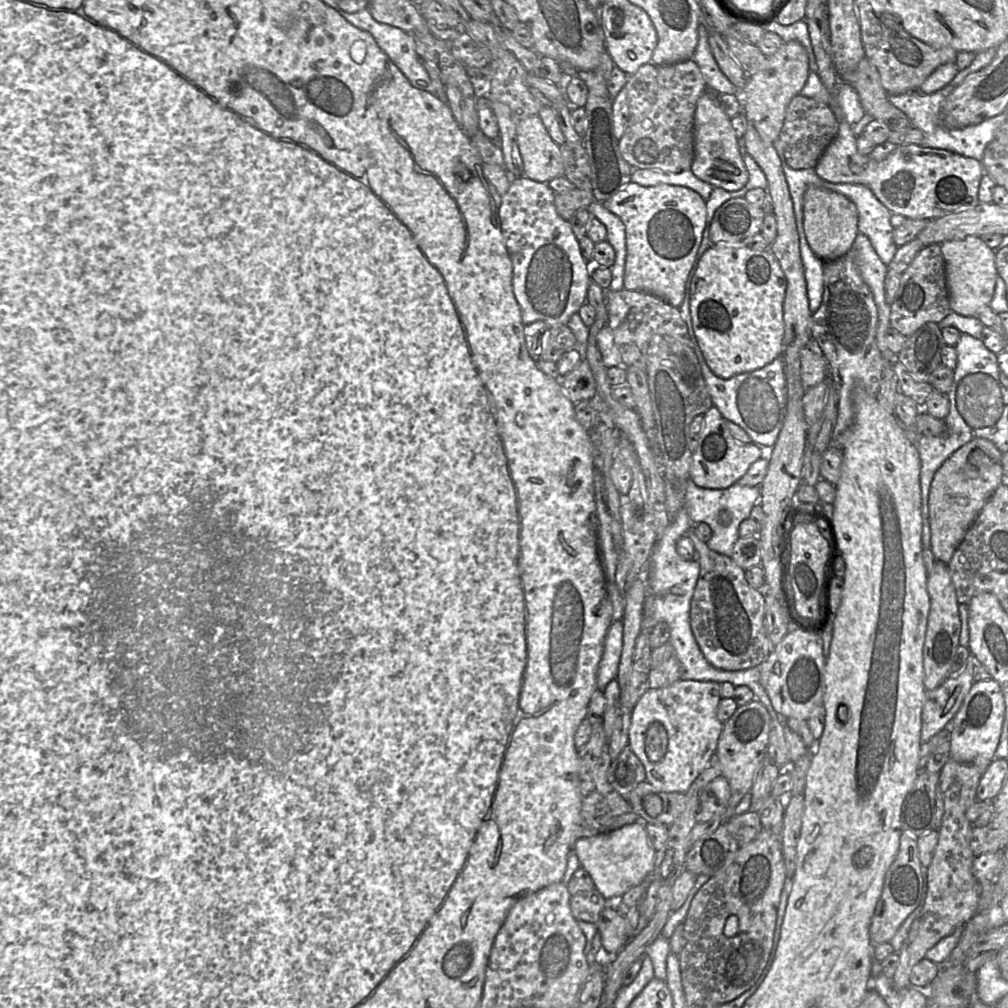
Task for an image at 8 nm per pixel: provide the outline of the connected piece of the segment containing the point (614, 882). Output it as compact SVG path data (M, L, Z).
M636 821L606 834L575 840L578 860L591 876L595 888L609 901L617 902L630 888L641 885L655 869L657 852L652 847L644 823Z

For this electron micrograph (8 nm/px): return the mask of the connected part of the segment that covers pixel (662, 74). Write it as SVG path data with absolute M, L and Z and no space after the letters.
M692 60L659 66L655 103L647 114L630 116L628 126L619 140L624 160L632 168L664 173L689 170L694 158L694 114L697 101L705 91L703 75Z

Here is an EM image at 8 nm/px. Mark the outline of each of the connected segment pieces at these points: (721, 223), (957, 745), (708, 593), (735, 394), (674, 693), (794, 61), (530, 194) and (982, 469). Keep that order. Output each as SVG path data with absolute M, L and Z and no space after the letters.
M745 197L727 200L715 212L710 225L711 246L747 246L747 241L762 229L764 210L750 204Z
M994 679L973 683L961 707L949 725L950 759L960 763L971 763L986 770L995 758L1005 715L1002 685Z
M696 526L686 532L693 541L696 553L694 560L701 566L700 576L691 601L691 627L703 655L714 667L727 671L745 670L760 665L770 655L773 646L765 629L765 597L761 590L753 588L747 581L745 570L732 557L711 550L696 534Z
M695 259L687 278L685 297L679 307L679 311L681 317L687 324L689 336L701 365L702 374L713 404L726 420L730 420L742 427L750 436L753 443L773 448L778 440L786 415L787 383L784 359L783 357L778 357L760 369L741 373L729 379L718 377L712 372L695 335L690 311L691 280L695 274L697 265L698 262L697 259Z
M680 679L666 687L649 688L634 706L631 712L628 745L643 764L646 781L655 788L663 792L685 794L716 753L724 726L717 717L718 706L722 700L721 686L722 683L714 681Z
M796 41L784 43L773 55L767 56L762 68L753 75L747 75L747 82L740 91L742 113L764 141L773 143L782 129L786 109L790 101L803 89L810 69L805 48Z
M527 177L512 179L507 192L501 196L499 217L505 246L513 265L513 292L521 308L524 325L543 321L550 328L568 325L571 316L578 313L587 301L591 281L591 266L580 249L570 221L559 216L554 204L555 193L547 183L537 182Z
M974 438L955 451L936 471L930 488L928 507L931 532L931 550L937 560L948 564L968 529L980 513L981 509L997 489L1007 481L1003 475L1003 453L995 444L985 438Z

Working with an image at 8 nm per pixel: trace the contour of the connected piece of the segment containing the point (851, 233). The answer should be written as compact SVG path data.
M809 187L803 198L803 225L807 241L822 261L834 261L851 249L858 232L858 212L846 196L822 187Z

